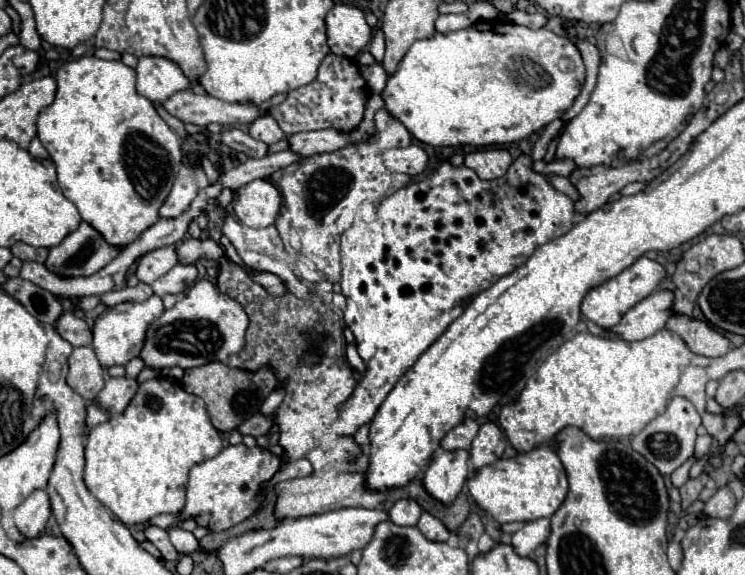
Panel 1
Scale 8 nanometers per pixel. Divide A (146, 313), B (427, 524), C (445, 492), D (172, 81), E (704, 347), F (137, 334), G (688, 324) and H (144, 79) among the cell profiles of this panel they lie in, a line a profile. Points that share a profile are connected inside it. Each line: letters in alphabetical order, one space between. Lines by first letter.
A F
B
C
D H
E G

